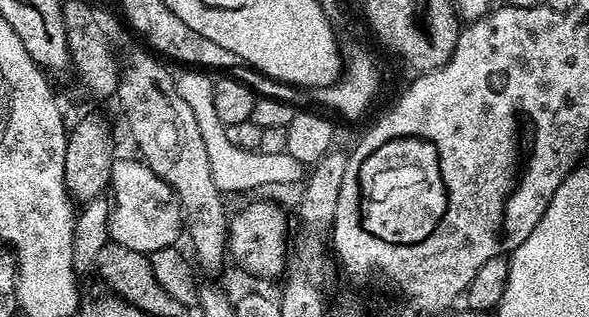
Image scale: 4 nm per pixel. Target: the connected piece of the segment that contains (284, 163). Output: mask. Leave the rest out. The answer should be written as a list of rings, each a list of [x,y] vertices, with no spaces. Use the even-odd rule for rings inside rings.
[[[189,68],[185,72],[186,74],[176,75],[177,91],[179,96],[183,96],[183,101],[191,107],[191,112],[195,112],[199,132],[203,132],[203,144],[207,147],[207,161],[211,163],[211,176],[215,176],[215,184],[222,192],[226,195],[241,194],[244,190],[257,190],[260,186],[281,186],[284,182],[302,181],[302,164],[289,154],[265,156],[255,150],[235,148],[235,144],[227,140],[225,126],[219,120],[219,112],[215,108],[213,78],[197,68]]]

